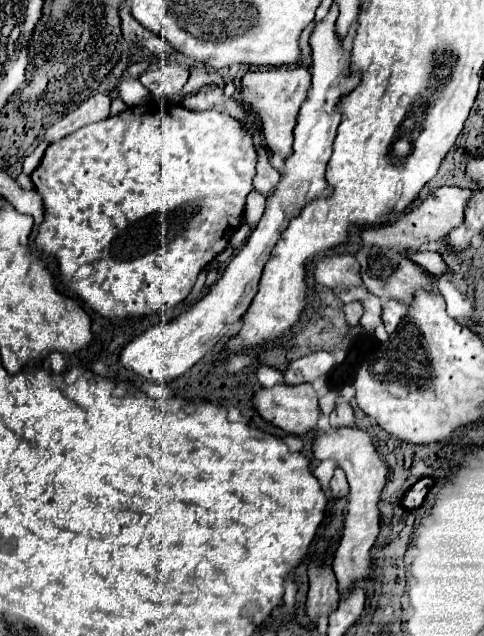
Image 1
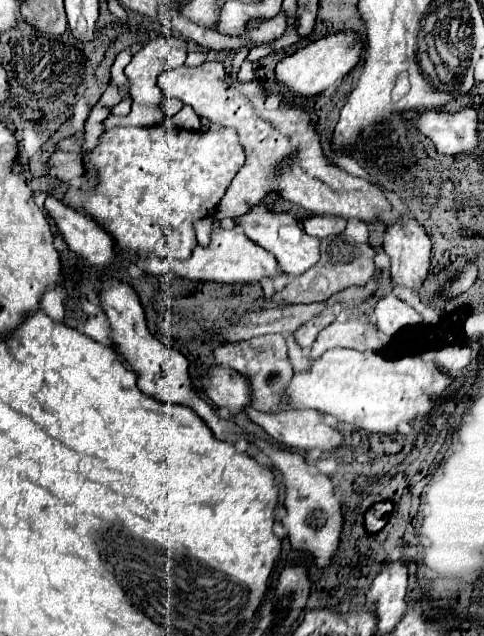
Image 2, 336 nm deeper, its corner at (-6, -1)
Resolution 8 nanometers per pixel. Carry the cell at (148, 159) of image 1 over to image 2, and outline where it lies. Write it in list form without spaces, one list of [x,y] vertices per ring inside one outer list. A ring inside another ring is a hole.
[[[170,119],[158,123],[158,125],[152,125],[152,127],[112,127],[108,131],[102,133],[98,145],[90,151],[88,155],[88,161],[86,161],[86,169],[92,173],[98,173],[96,177],[96,185],[92,189],[82,189],[82,187],[74,187],[74,185],[68,185],[66,189],[66,195],[64,195],[64,203],[74,207],[74,209],[82,209],[84,213],[88,213],[116,243],[116,247],[120,249],[122,255],[130,255],[130,257],[136,257],[136,259],[144,259],[144,257],[150,257],[150,255],[158,255],[158,257],[188,257],[192,253],[192,249],[198,245],[198,239],[196,239],[196,231],[194,231],[194,223],[198,219],[204,219],[204,217],[212,217],[222,195],[226,193],[228,185],[232,183],[234,175],[240,171],[240,167],[244,165],[244,159],[246,159],[246,153],[244,153],[244,147],[238,139],[238,133],[234,129],[228,129],[228,127],[214,127],[214,129],[208,129],[206,133],[202,131],[188,131],[188,129],[178,129],[176,125],[172,125]]]

